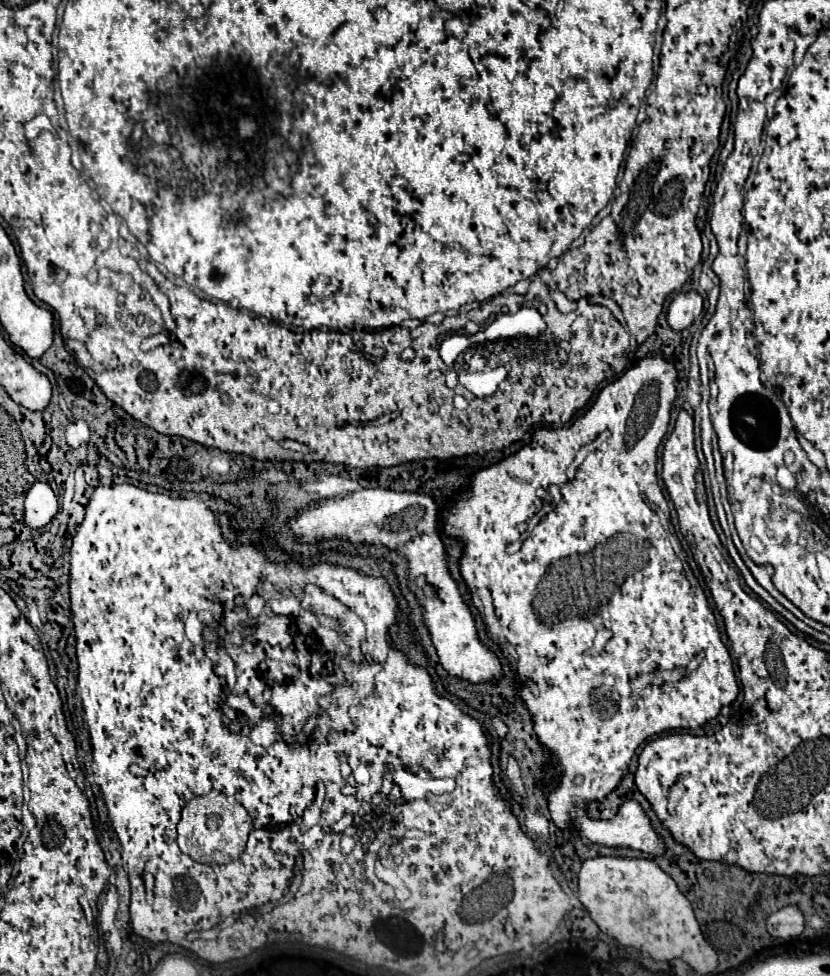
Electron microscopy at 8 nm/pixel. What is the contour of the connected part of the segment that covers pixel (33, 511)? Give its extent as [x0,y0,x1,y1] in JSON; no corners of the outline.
[24,483,58,529]

